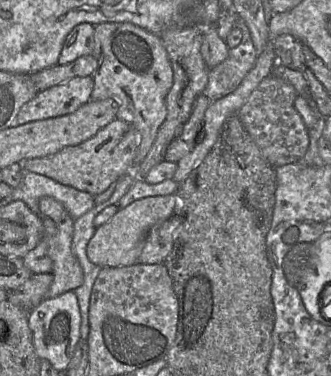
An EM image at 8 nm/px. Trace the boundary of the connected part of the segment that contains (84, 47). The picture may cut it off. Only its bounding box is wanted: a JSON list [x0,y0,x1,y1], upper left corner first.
[58,23,95,65]

